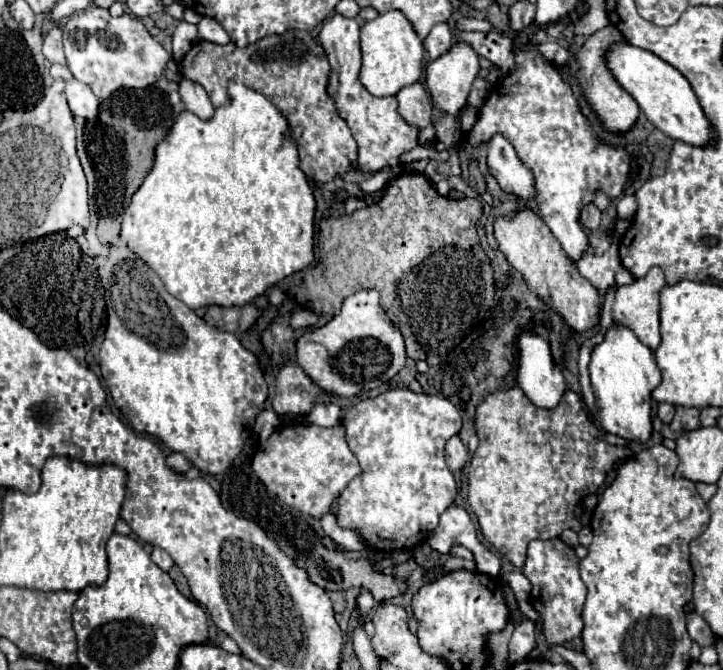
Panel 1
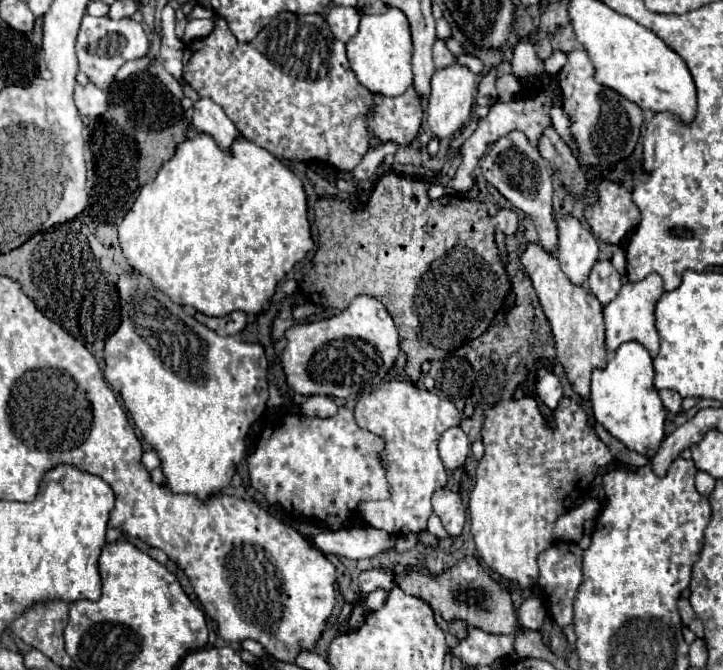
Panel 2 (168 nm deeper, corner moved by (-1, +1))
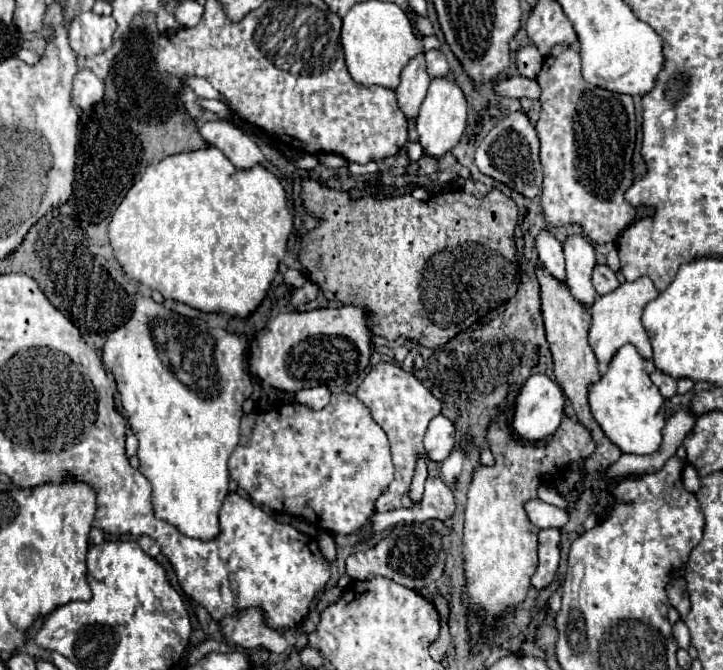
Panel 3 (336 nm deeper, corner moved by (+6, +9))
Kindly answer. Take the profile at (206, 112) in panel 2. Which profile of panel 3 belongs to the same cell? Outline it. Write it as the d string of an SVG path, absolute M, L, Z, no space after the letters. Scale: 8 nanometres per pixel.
M209 120L199 126L199 134L217 146L237 168L251 168L265 160L259 146L231 120Z

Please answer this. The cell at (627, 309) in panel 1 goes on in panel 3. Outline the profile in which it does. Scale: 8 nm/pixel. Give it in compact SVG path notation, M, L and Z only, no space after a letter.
M641 276L639 280L623 282L611 294L605 294L599 300L595 300L595 304L591 306L593 324L589 330L589 344L591 344L599 362L607 364L611 360L611 356L623 344L633 344L645 360L651 360L651 342L649 342L649 336L647 336L643 324L641 324L641 314L643 314L645 304L651 302L657 294L659 294L659 290L655 288L653 280L649 276Z

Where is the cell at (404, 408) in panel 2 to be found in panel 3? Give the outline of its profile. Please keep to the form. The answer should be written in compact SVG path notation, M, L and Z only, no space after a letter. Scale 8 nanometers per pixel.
M391 362L377 364L365 376L365 380L359 384L355 396L369 408L373 420L385 430L385 434L391 442L391 454L393 454L393 464L395 464L395 480L377 498L375 510L377 512L397 510L397 508L401 508L403 494L409 492L417 460L427 456L425 448L423 448L423 436L425 436L429 422L437 414L441 414L441 402L411 372L405 372Z

